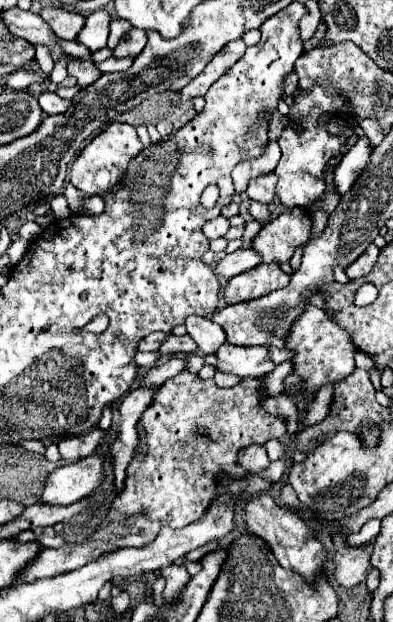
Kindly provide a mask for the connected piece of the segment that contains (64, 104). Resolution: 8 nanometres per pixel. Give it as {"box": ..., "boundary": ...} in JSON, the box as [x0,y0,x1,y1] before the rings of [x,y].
{"box":[39,89,71,115],"boundary":[[[47,89],[39,95],[39,105],[47,115],[59,115],[71,107],[71,99],[61,99],[59,95],[55,95],[55,91]]]}

